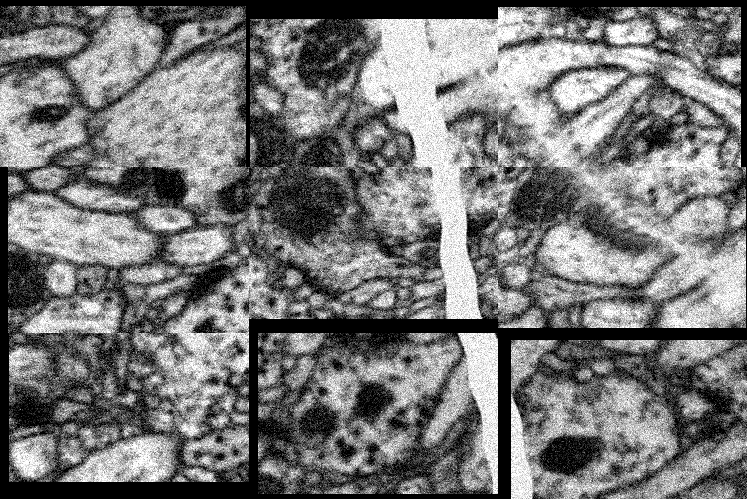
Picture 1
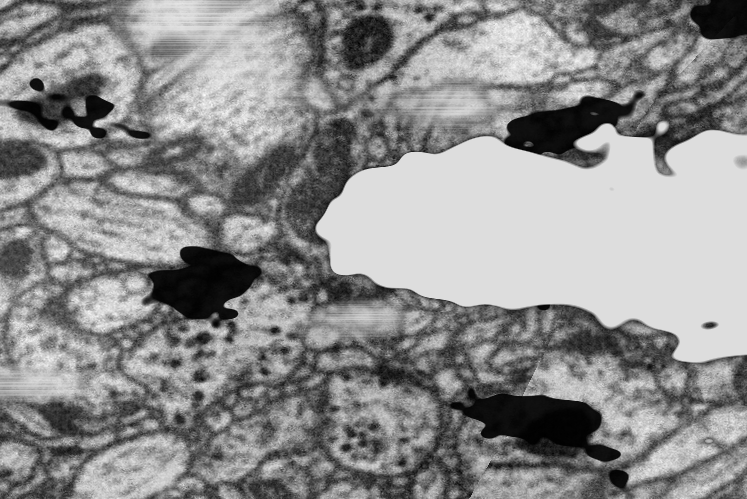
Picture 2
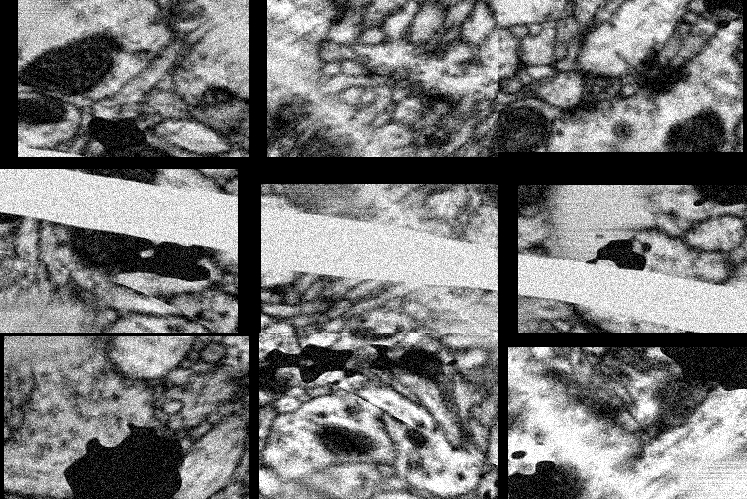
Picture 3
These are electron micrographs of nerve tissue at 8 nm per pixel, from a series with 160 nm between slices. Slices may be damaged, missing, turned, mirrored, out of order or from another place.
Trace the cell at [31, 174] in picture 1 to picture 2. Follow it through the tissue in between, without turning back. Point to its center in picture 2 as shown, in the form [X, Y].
[82, 164]

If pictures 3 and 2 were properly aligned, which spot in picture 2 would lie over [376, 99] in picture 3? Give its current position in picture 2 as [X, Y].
[387, 153]

